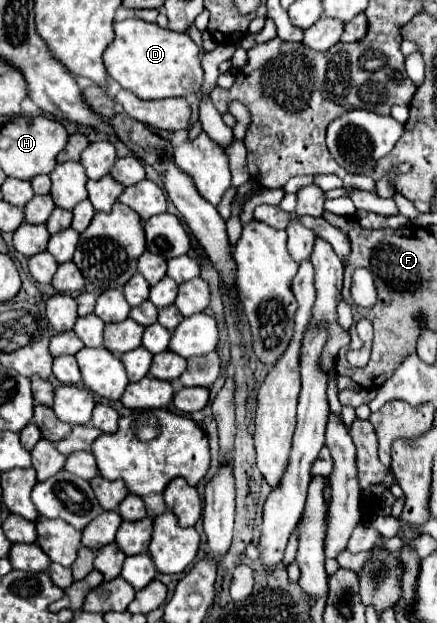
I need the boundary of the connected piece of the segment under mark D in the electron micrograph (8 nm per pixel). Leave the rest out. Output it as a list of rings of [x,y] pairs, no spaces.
[[[139,18],[115,22],[115,40],[103,54],[107,74],[119,82],[121,88],[133,92],[143,100],[161,100],[171,96],[187,96],[201,90],[203,68],[197,44],[173,30],[159,28]]]

